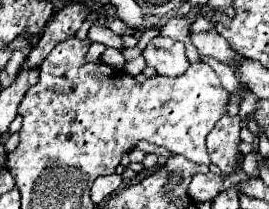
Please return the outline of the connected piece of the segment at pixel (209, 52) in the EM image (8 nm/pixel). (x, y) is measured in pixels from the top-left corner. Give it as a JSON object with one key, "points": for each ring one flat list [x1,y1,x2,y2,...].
{"points":[[208,30,208,32,194,32,192,34,192,44,196,46,198,54,202,56,212,56,220,62,228,62,232,58,236,58,238,54,232,52,232,48,228,46,228,42,216,32,216,30]]}

